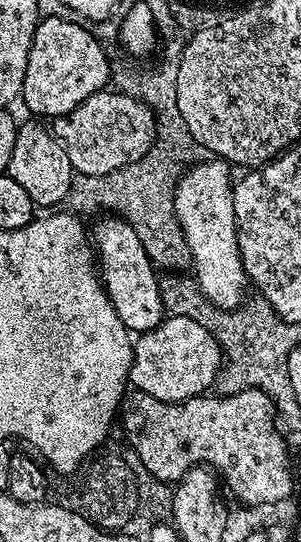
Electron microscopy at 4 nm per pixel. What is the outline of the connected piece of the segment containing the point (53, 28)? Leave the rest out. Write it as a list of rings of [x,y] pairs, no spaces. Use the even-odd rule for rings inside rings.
[[[67,16],[42,19],[29,48],[29,64],[25,68],[21,102],[35,113],[32,115],[48,118],[47,120],[73,112],[73,108],[77,108],[81,100],[104,89],[113,67],[111,62],[107,63],[107,54],[103,51],[102,44],[86,30],[88,27],[70,20],[75,21]]]

